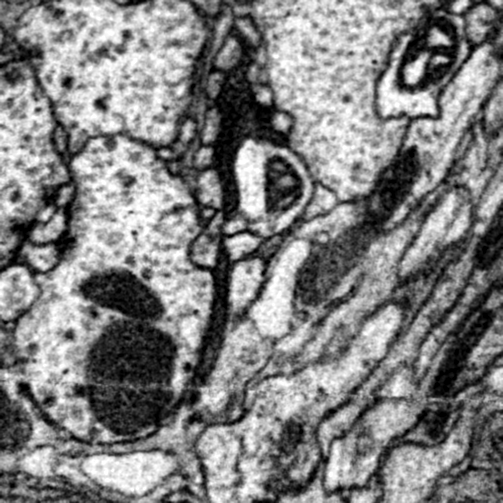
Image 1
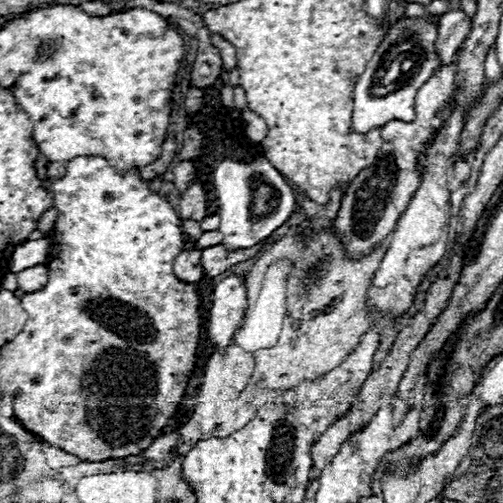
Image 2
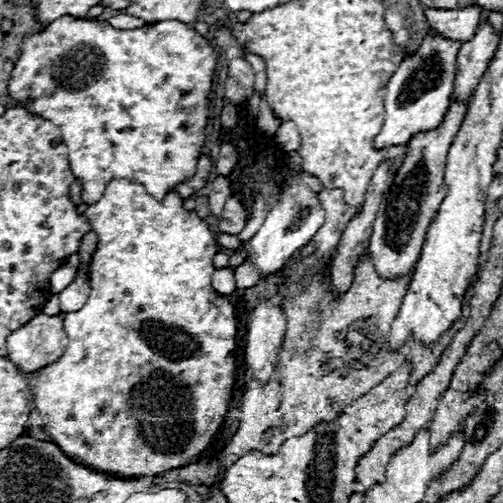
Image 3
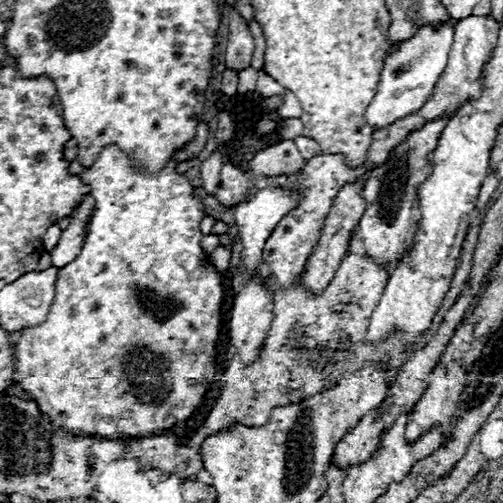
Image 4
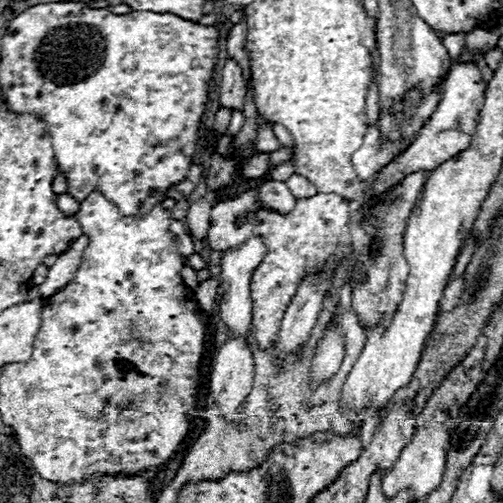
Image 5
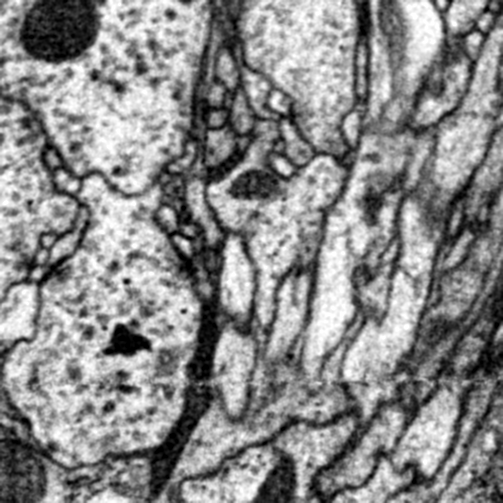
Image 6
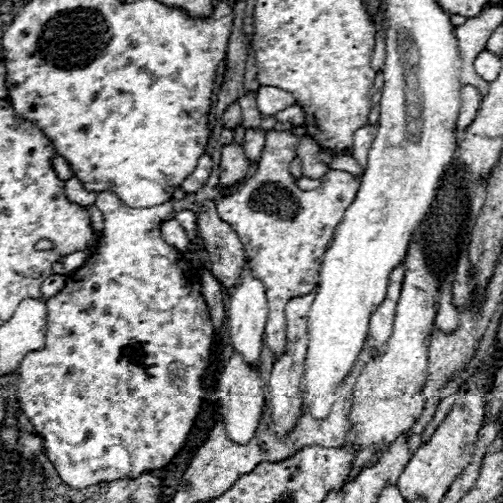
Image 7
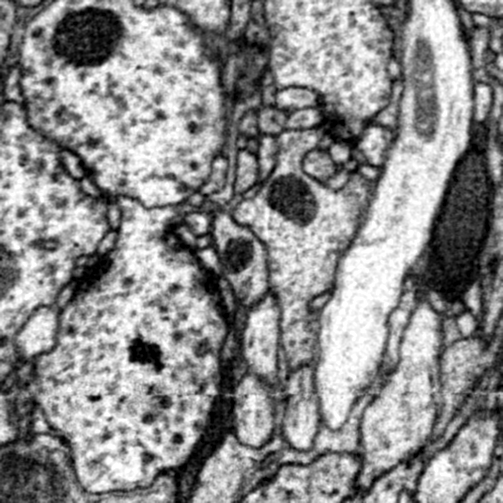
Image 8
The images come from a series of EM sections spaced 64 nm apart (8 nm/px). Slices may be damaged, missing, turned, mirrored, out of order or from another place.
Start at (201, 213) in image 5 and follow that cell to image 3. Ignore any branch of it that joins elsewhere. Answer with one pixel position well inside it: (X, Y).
(221, 193)

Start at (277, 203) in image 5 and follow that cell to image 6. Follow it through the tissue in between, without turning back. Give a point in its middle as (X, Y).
(282, 165)

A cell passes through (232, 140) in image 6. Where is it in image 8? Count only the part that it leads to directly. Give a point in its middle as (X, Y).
(247, 168)

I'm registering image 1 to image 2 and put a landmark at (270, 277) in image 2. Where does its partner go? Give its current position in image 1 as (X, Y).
(286, 268)

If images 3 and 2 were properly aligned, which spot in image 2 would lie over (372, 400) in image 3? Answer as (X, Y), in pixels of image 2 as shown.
(330, 392)

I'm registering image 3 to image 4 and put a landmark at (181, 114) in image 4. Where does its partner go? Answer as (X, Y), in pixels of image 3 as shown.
(186, 153)

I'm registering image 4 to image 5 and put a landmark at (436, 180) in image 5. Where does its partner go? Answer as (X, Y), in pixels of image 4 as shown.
(447, 137)

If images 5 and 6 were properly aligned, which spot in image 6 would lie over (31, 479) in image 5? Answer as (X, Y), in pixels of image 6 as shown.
(38, 456)

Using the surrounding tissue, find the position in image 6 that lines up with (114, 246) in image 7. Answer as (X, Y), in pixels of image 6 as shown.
(103, 234)

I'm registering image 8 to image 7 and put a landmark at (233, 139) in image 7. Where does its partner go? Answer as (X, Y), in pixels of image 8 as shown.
(247, 137)

